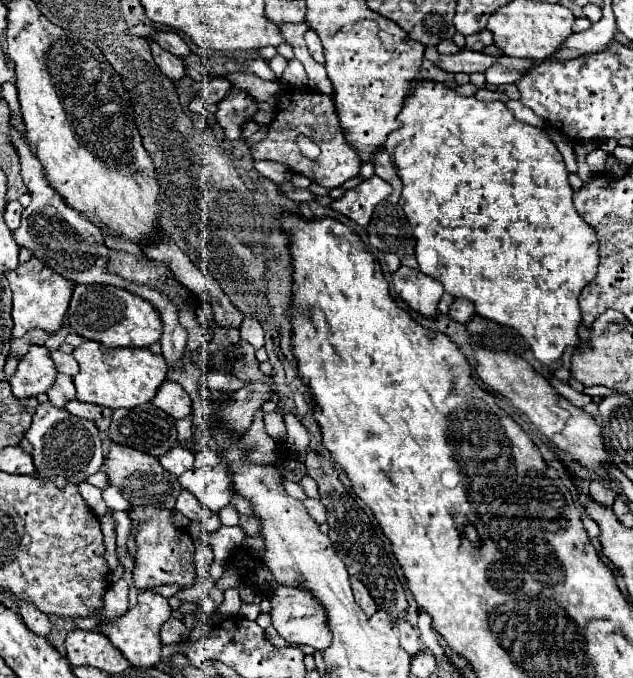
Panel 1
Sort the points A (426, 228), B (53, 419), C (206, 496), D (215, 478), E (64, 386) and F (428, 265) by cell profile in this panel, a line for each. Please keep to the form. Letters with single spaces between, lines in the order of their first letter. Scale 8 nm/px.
A F
B
C D
E

